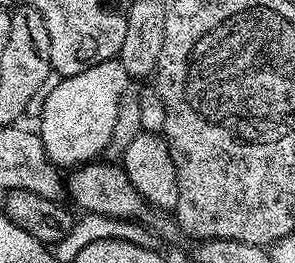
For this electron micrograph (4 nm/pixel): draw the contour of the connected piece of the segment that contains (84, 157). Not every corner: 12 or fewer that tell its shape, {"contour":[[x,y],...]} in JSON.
{"contour":[[112,59],[56,82],[39,138],[56,167],[104,152],[129,78]]}

